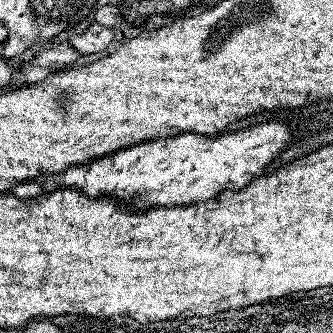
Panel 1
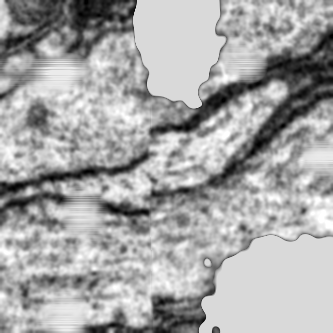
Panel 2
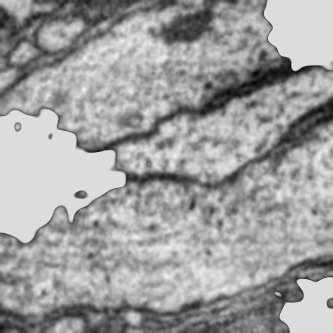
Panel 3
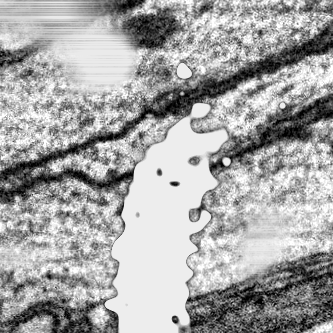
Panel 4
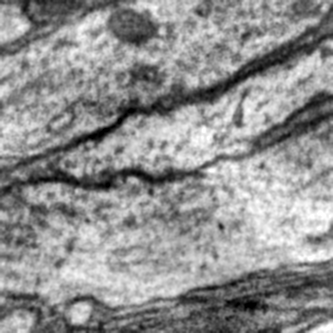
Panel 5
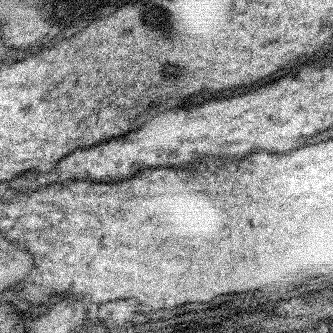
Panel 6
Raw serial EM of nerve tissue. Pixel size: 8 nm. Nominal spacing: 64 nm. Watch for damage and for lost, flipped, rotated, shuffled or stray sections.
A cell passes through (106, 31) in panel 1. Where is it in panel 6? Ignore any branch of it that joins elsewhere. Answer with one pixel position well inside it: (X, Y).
(25, 27)

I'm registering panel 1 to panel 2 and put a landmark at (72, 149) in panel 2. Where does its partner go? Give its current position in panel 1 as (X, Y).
(104, 128)

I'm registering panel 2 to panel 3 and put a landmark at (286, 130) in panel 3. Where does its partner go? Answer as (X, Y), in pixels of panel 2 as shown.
(269, 129)

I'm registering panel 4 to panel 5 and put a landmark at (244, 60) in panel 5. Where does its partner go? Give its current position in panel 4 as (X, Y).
(256, 55)

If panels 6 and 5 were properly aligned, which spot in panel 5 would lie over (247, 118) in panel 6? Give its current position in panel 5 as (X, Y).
(213, 123)

